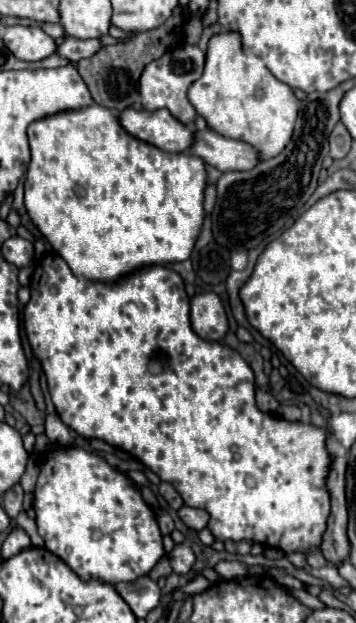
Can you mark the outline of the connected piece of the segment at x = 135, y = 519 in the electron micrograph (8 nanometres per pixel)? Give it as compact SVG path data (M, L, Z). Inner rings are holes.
M52 447L44 459L40 477L34 489L34 511L38 533L46 549L58 555L82 579L98 579L108 585L136 581L152 571L164 555L162 535L152 509L142 501L136 485L124 475L114 471L104 459L86 453L80 447Z

